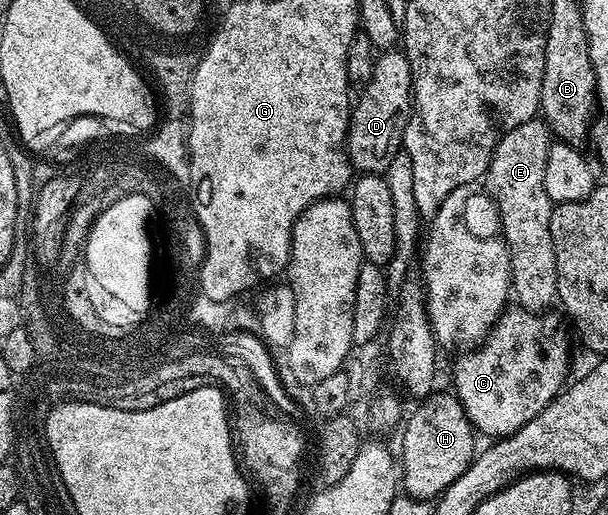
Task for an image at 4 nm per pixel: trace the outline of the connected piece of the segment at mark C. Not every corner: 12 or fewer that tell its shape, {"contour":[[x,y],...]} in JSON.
{"contour":[[507,308],[454,365],[479,434],[501,439],[563,392],[558,317]]}

